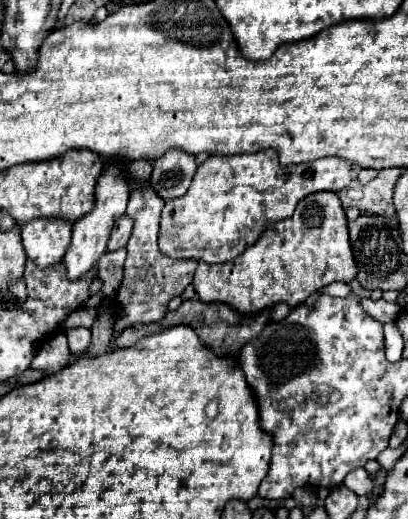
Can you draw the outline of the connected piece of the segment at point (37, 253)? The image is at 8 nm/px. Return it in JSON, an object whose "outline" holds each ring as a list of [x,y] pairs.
{"outline":[[[37,217],[23,225],[23,247],[41,267],[59,263],[71,243],[71,225],[61,217]]]}

